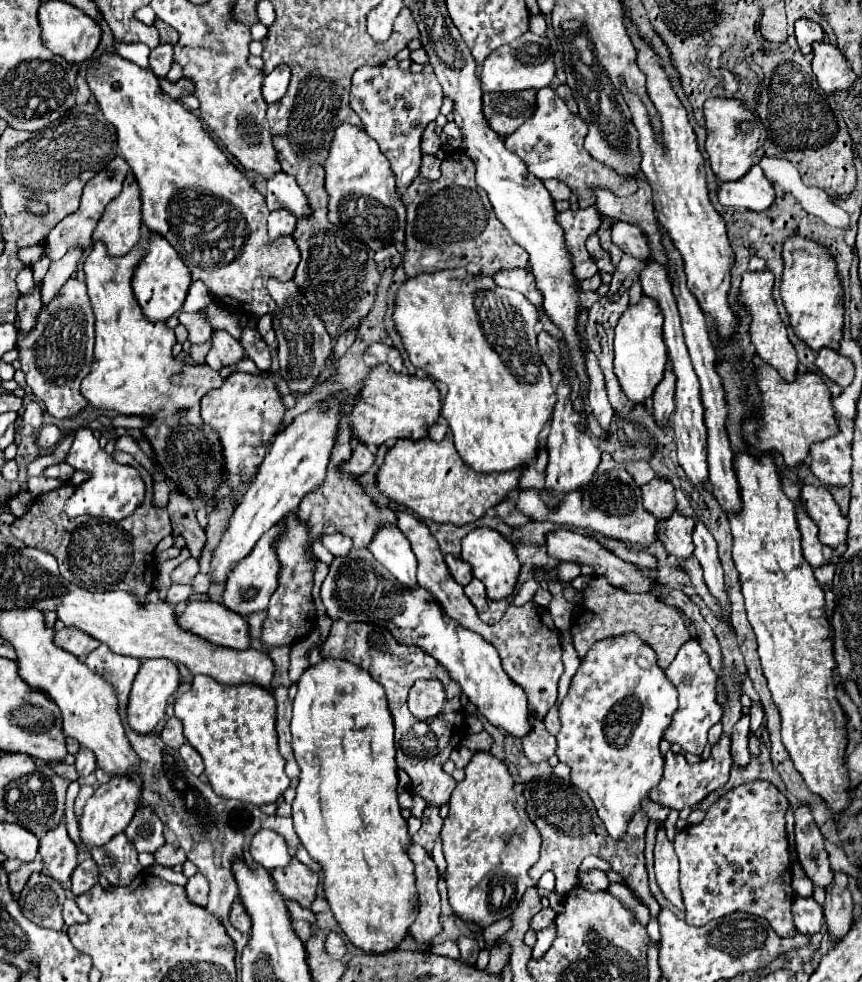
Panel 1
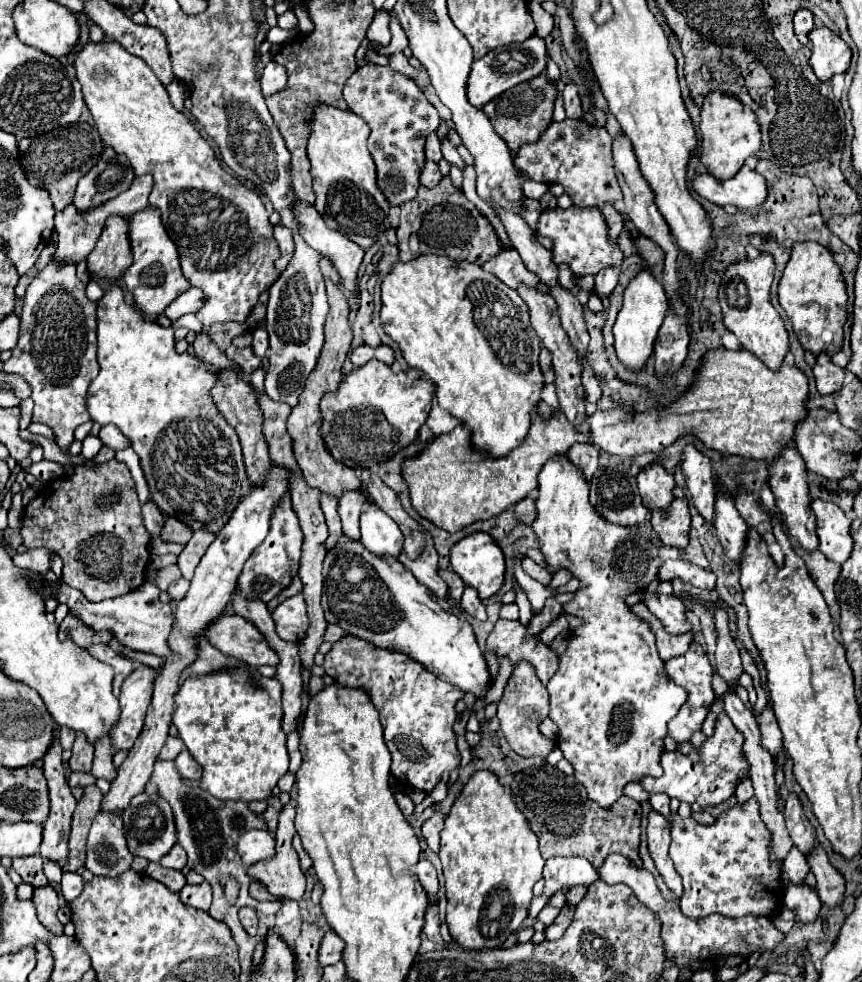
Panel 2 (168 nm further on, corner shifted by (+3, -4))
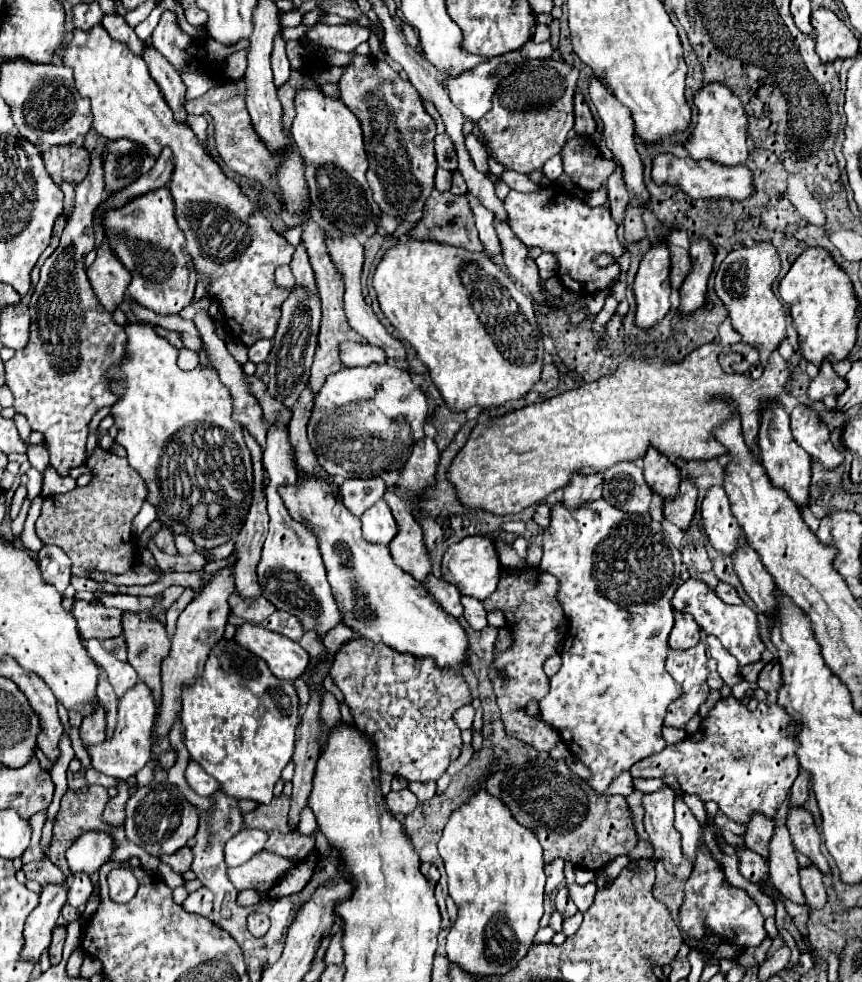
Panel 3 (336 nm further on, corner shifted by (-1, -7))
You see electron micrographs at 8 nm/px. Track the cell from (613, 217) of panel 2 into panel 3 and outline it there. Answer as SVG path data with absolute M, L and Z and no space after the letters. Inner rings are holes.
M620 167L618 171L608 179L606 183L606 189L608 189L608 203L610 203L610 215L612 219L620 225L624 221L624 215L626 215L626 207L630 203L630 193L624 189L624 183L622 183L622 173L620 173Z

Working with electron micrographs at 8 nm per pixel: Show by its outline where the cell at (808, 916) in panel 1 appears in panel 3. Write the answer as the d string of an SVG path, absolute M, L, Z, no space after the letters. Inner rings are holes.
M814 865L800 869L800 885L802 885L808 909L822 909L826 905L824 877Z

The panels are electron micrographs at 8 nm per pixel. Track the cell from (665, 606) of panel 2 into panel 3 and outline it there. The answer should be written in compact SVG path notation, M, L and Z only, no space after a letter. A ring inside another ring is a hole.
M674 609L674 627L670 631L670 647L672 649L688 649L696 645L700 639L700 627L688 613Z

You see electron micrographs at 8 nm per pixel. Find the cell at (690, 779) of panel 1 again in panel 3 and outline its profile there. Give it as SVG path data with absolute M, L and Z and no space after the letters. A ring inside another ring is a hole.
M768 661L764 665L758 685L768 695L762 703L758 703L756 711L748 711L746 705L734 697L722 697L722 701L718 701L710 715L702 721L696 735L686 737L678 745L664 747L658 755L638 761L630 769L632 777L662 779L666 775L674 775L684 793L694 793L704 803L718 803L726 817L742 825L748 823L754 811L774 817L798 777L800 765L794 753L794 739L784 735L790 717L776 703L776 689L780 687L780 665L776 665L776 661Z

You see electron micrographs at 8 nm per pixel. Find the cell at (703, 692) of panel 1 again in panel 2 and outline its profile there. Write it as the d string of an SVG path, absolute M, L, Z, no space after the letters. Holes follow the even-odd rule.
M692 640L692 644L690 644L690 648L688 648L686 654L666 660L666 662L664 662L664 670L666 670L666 674L668 674L676 684L680 684L680 686L684 686L684 688L688 690L688 700L686 700L686 704L684 704L684 706L680 708L680 712L672 718L672 722L668 722L668 736L672 736L678 744L680 744L680 742L688 742L690 736L702 728L702 722L704 722L704 718L706 718L706 714L708 714L708 710L710 710L714 698L716 698L716 696L714 696L714 690L712 690L712 684L710 684L714 670L712 670L712 666L710 666L710 660L706 658L702 646L700 646L696 640Z

